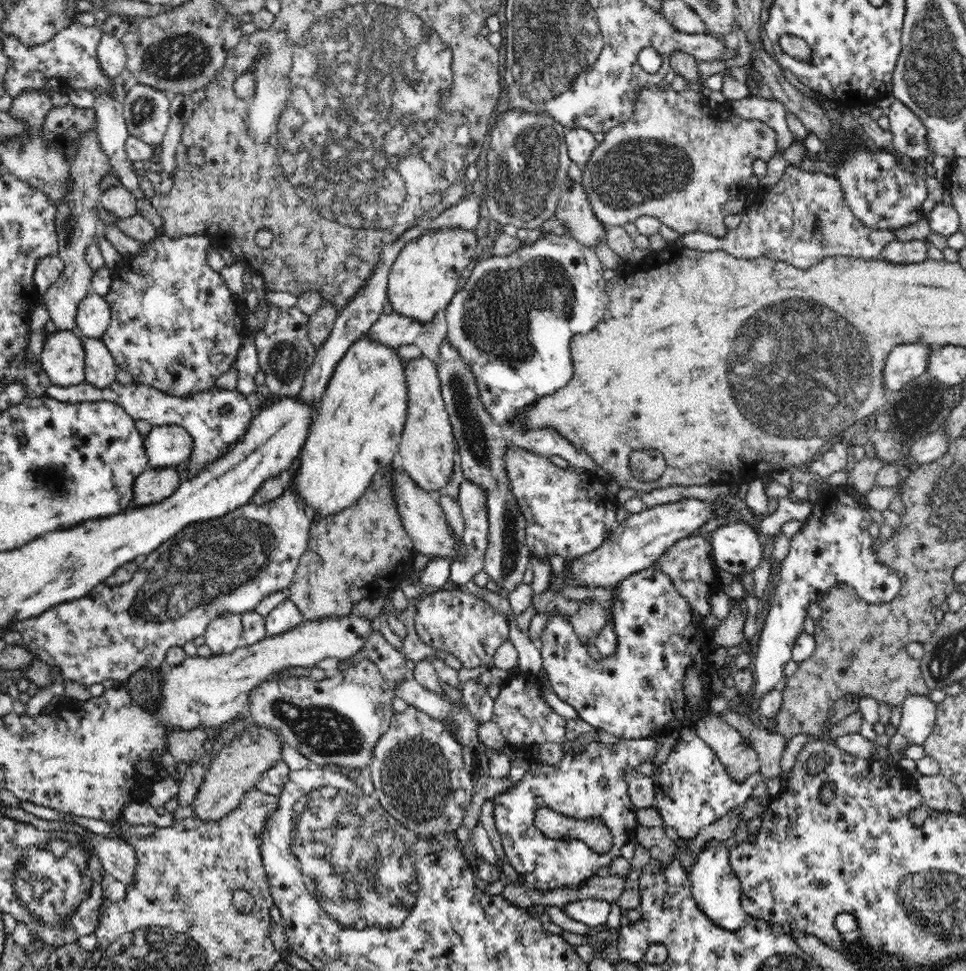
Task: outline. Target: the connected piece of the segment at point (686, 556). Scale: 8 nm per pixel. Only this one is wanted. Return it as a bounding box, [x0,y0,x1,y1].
[650,536,721,618]

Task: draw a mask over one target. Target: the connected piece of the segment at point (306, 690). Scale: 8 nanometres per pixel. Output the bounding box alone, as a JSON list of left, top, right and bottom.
[248,658,396,769]

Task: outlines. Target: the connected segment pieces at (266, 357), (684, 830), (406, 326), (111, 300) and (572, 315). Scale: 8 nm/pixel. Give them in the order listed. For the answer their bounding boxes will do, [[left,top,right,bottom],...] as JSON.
[[255,300,317,397],[654,728,764,840],[365,312,430,349],[101,235,247,395],[444,234,609,426]]

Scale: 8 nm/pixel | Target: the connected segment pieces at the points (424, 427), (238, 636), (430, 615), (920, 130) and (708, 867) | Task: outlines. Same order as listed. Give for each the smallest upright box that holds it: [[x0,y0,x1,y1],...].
[[397,355,455,496],[203,613,243,655],[414,589,510,668],[885,99,930,161],[689,840,753,931]]

